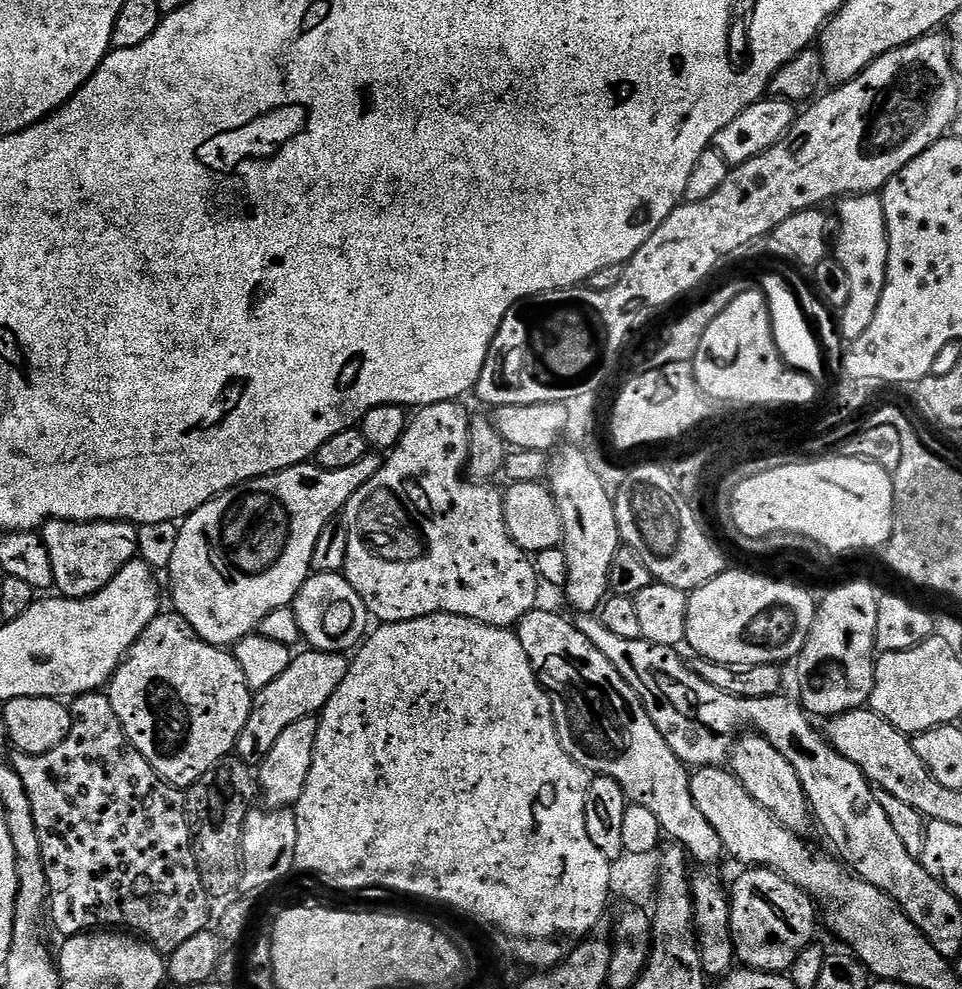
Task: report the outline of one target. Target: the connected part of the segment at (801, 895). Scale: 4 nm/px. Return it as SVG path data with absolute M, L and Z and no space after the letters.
M748 866L730 888L730 926L734 956L745 968L756 968L760 972L787 973L792 967L794 958L807 944L813 943L818 924L818 908L813 897L803 892L797 884L790 882L780 872L772 868Z

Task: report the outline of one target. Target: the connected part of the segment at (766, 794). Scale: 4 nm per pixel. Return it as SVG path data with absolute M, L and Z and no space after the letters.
M741 735L732 745L730 771L738 778L738 782L742 782L742 786L746 786L750 798L762 802L762 806L766 806L766 810L770 810L770 814L774 814L774 818L791 832L803 833L808 820L810 824L810 809L803 782L798 774L794 774L794 766L790 766L790 762L786 762L786 758L782 758L774 746L770 746L765 736Z

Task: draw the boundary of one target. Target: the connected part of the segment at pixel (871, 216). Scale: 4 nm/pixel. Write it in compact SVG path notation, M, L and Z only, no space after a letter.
M865 194L850 196L839 201L840 237L834 240L834 259L846 270L850 281L850 302L839 309L840 332L845 341L851 342L862 338L870 322L874 322L874 313L878 302L882 302L882 290L886 282L888 265L888 231L884 217L884 201L879 195Z

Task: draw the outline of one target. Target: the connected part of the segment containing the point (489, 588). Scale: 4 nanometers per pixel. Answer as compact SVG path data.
M447 400L419 409L409 419L407 430L402 434L395 448L387 453L386 459L374 474L374 478L366 481L344 506L342 522L348 528L348 553L342 575L350 582L350 586L354 586L358 598L362 598L362 602L368 608L369 617L376 619L377 616L380 624L406 622L414 618L433 616L435 612L445 612L451 616L465 616L478 624L511 629L519 625L527 612L537 607L536 595L539 594L540 588L542 589L542 581L536 575L533 557L522 551L514 542L512 535L508 533L508 527L504 521L504 498L501 489L492 488L496 486L488 482L469 482L466 479L470 412L467 412L462 405L463 403L455 400Z

